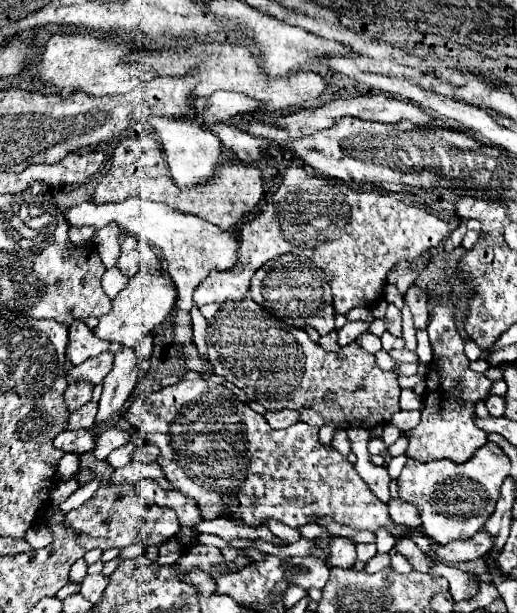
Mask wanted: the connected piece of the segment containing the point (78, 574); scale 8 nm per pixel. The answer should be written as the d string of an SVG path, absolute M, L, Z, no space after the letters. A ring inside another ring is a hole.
M78 559L74 565L72 565L72 569L70 569L70 581L74 581L74 583L80 583L82 579L84 579L84 575L86 575L86 561L84 559Z

